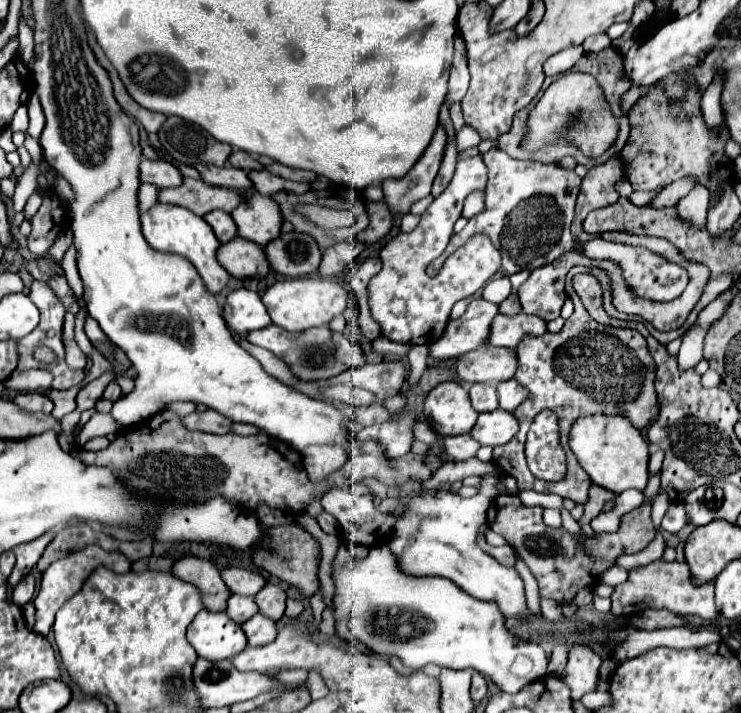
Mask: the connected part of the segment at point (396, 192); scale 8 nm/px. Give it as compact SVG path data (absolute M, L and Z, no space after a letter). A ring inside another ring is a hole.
M438 125L430 145L416 161L416 165L410 169L410 173L406 173L402 179L390 179L382 183L384 201L390 205L390 211L408 213L414 201L430 195L446 145L448 145L448 133L442 125Z

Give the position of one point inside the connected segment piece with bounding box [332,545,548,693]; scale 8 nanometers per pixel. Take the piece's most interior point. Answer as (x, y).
(424, 621)

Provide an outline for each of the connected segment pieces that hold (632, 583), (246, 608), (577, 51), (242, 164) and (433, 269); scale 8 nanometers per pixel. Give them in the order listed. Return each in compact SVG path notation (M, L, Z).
M664 561L650 563L646 567L628 569L628 579L614 587L612 593L612 615L624 617L644 609L668 609L676 615L696 615L708 623L714 623L718 609L714 605L714 581L696 585L686 561Z
M232 595L228 599L228 609L226 613L236 621L236 623L244 623L246 619L254 617L258 613L258 605L254 601L254 597L246 597L246 595Z
M570 47L564 49L556 55L552 55L546 63L544 63L544 73L546 75L562 75L566 71L570 71L574 67L574 63L584 55L582 47Z
M236 149L232 155L230 155L230 165L234 165L234 167L240 167L240 169L244 169L244 171L252 171L252 169L262 169L262 163L258 161L258 159L254 159L250 153L246 153L246 151L240 151L240 149Z
M492 147L482 157L488 167L486 209L472 217L460 233L452 235L446 251L428 265L428 275L436 275L444 259L464 245L464 241L474 233L486 233L490 241L502 251L502 267L496 277L510 277L522 269L532 271L544 267L574 247L570 223L574 219L574 205L582 183L574 171L564 169L558 161L540 163L530 159L514 159L498 147Z

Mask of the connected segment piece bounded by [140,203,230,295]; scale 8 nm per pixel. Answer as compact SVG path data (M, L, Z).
M156 203L152 209L148 209L142 217L140 217L140 223L142 223L142 235L146 237L148 245L160 253L174 253L174 255L180 255L184 259L188 259L198 275L202 277L206 289L210 293L220 293L224 289L224 285L228 283L230 275L228 271L216 261L216 251L220 247L220 241L214 237L214 231L210 229L210 225L194 215L190 209L186 207L176 207L176 205L162 205L162 203Z

